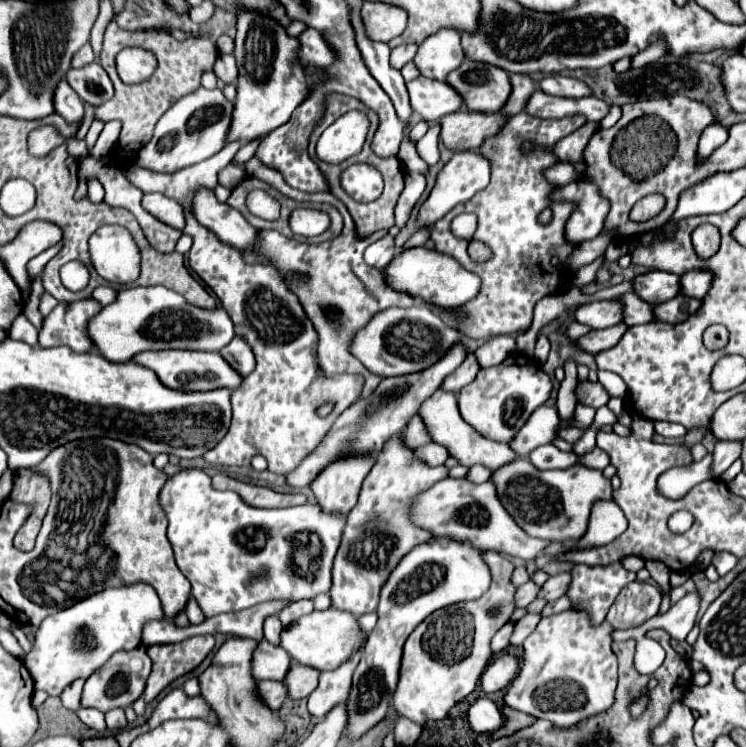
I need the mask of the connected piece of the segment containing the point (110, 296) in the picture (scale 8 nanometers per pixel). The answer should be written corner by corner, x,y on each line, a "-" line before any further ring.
97,287
95,293
93,293
93,299
97,299
103,307
109,305
109,303
113,303
115,297
117,297
117,291
111,289
111,287

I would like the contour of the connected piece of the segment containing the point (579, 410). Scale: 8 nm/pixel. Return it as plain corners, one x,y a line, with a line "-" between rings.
577,403
577,405
575,405
573,419
571,419
571,421
561,421
559,429
565,429
565,427
587,429
587,427
589,427
589,423
593,421
593,417
595,417
595,409
589,409
587,405
581,405
581,403

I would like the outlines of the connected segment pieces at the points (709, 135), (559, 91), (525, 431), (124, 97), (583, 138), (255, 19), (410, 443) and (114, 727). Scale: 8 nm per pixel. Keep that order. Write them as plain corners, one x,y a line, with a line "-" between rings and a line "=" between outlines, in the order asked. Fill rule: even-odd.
719,123
710,125
701,133
699,139
699,155
709,157
711,153
722,146
728,139
729,132
726,127
=
553,75
553,77
545,77
539,81
539,89
547,95
553,97
573,97
573,99
581,99
585,95
591,95
591,89
577,79
571,77
563,77
563,75
=
541,405
533,413
533,417
529,417
529,421
519,429
517,437
513,437
509,447
517,453
517,457
529,457
535,447
547,445
557,437
555,429
559,421
561,419
555,406
=
113,21
107,25
99,63
109,73
115,94
110,103
103,103
101,107
97,107
95,117
103,119
103,121
119,119
123,123
123,129
121,129
121,135
119,135
119,149
123,149
123,153
119,157
121,161
125,161
125,163
133,161
137,151
145,143
149,143
159,117
177,99
181,99
181,97
193,93
195,89
199,89
199,79
201,79
203,71
213,69
215,59
217,59
217,45
213,41
207,43
207,39
187,39
187,41
179,43
167,31
135,31
135,33
131,33
131,31
119,29
117,23
113,23
-
125,47
143,47
143,49
153,51
153,55
157,57
157,69
147,81
127,85
119,78
116,71
115,57
=
587,121
586,124
577,129
577,131
571,133
569,137
561,139
561,141
555,145
553,153
555,153
555,155
559,157
559,161
563,161
563,163
583,163
585,145
589,143
589,137
591,137
598,128
598,123
=
239,11
237,17
237,37
233,57
237,61
237,97
233,101
233,123
229,125
229,141
249,143
253,139
265,137
273,129
289,121
297,105
307,97
309,85
315,77
307,75
303,65
297,63
299,41
289,37
285,29
261,15
251,11
=
413,415
411,417
411,421
407,423
407,427
405,427
405,431
401,433
403,437
403,445
407,445
407,449
417,449
417,447
421,447
421,445
425,445
425,443
429,443
431,439
427,437
427,433
423,431
425,427
421,425
423,421
421,421
421,417
419,415
=
113,709
113,711
105,713
105,723
111,731
119,731
119,729
127,727
127,719
125,719
125,713
121,709

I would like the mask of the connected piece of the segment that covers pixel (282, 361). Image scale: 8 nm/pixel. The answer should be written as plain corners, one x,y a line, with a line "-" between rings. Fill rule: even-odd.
187,217
187,227
185,233
193,237
193,247
189,253
189,265
191,269
215,291
219,297
223,309
229,313
233,325
235,325
235,335
243,337
257,359
255,371
241,381
237,389
231,391
231,405
233,405
233,419
227,435
221,439
221,443
207,451
203,457
205,461
213,465
251,465
253,455
263,455
269,463
269,471
277,475
287,475
301,461
321,443
325,433
331,429
333,421
349,407
353,401
359,397
363,389
363,377
361,375
337,375
331,379
325,379
317,367
317,331
309,317
305,315
299,299
295,293
287,289
287,285
281,281
279,273
271,265
247,265
237,249
231,245
225,245
219,241
219,237
199,225
193,217
-
323,401
333,401
335,409
329,417
319,417
315,415
315,409

